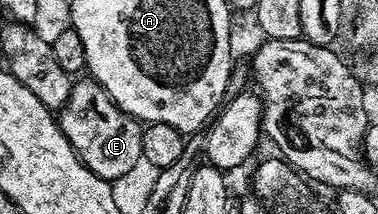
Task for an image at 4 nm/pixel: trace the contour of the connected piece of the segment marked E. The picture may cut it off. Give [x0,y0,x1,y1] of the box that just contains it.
[58,77,143,182]

